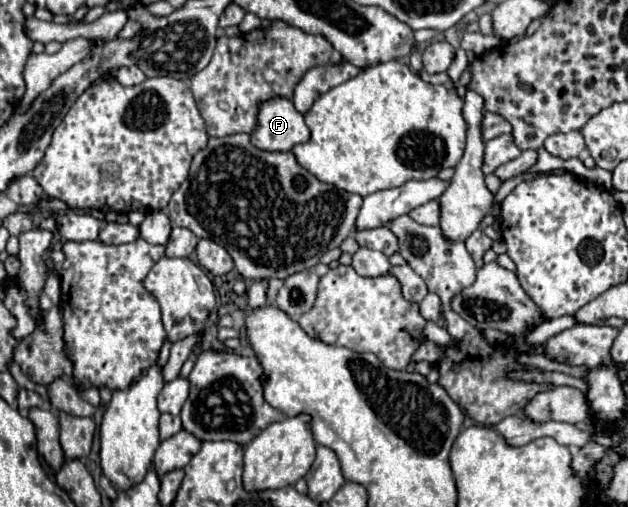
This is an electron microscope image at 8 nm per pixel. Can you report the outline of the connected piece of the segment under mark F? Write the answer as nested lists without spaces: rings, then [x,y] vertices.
[[[272,97],[260,103],[258,123],[250,137],[258,149],[290,151],[294,145],[310,139],[310,129],[290,99]]]

